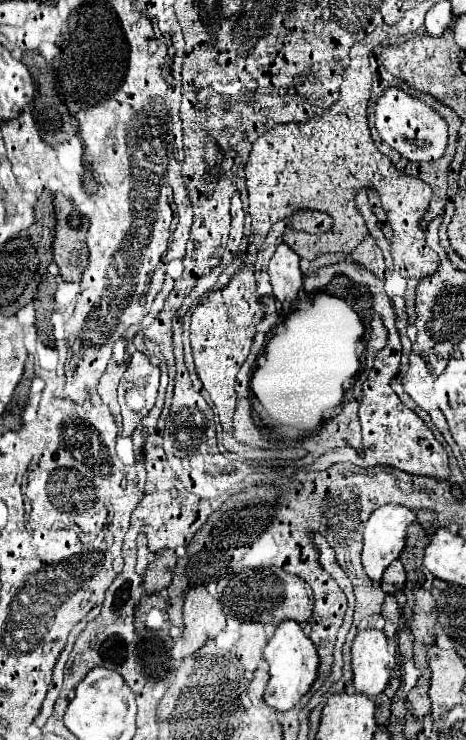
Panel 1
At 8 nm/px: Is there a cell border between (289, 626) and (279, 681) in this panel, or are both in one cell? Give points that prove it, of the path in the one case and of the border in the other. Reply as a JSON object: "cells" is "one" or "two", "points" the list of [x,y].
{"cells":"one","points":[[286,654]]}

